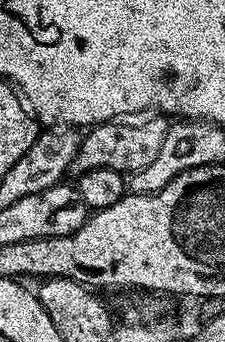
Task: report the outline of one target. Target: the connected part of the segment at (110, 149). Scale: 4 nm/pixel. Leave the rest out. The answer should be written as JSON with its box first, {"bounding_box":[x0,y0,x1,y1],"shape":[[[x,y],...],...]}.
{"bounding_box":[75,110,169,174],"shape":[[[159,110],[131,112],[128,116],[117,116],[114,120],[95,125],[89,131],[92,133],[81,141],[75,171],[82,173],[91,168],[107,167],[125,174],[138,173],[158,158],[158,150],[162,150],[162,142],[166,142],[169,127],[169,117]]]}

